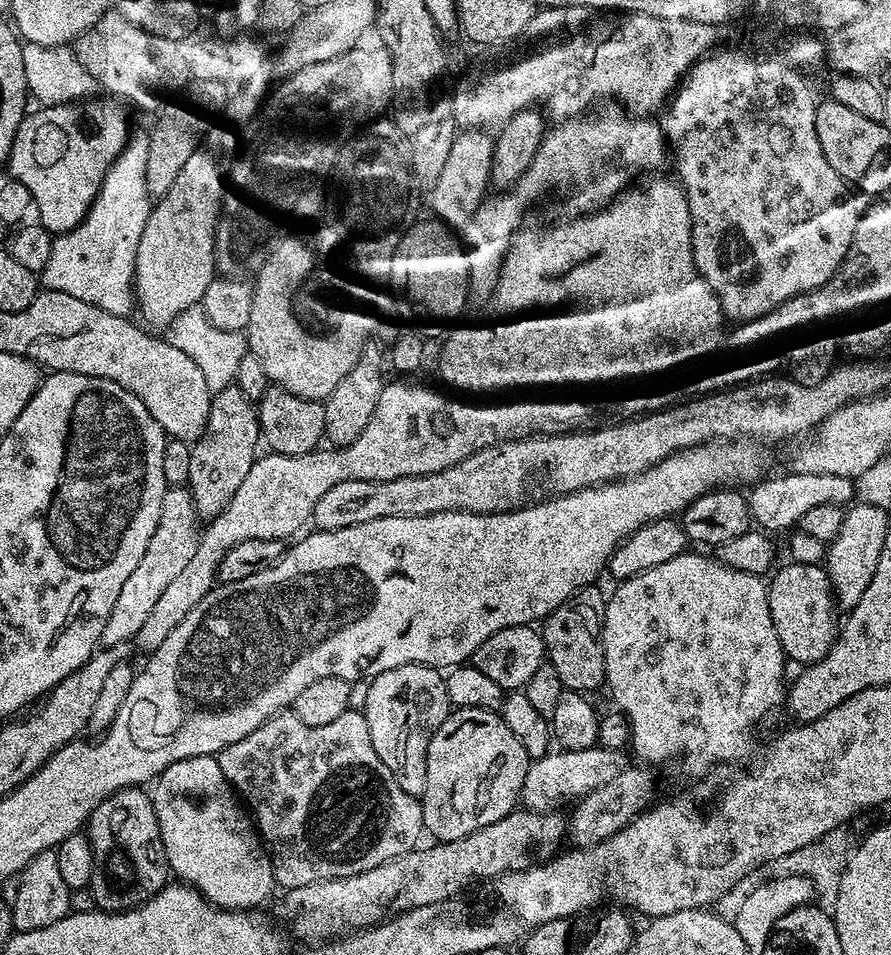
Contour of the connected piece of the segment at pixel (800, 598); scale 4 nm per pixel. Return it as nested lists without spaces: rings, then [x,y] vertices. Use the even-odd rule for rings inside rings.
[[[788,562],[788,565],[778,572],[771,577],[773,580],[768,584],[770,618],[774,618],[778,642],[791,663],[793,660],[794,663],[800,664],[799,666],[816,664],[830,651],[838,631],[837,621],[828,620],[823,624],[816,617],[816,611],[820,608],[820,600],[816,597],[816,583],[825,579],[825,569],[819,563],[802,565]]]

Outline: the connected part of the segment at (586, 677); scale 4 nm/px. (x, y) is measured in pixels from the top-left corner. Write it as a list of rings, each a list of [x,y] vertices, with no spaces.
[[[596,586],[578,589],[573,596],[566,602],[559,604],[542,621],[542,635],[547,663],[552,665],[552,669],[558,674],[558,678],[563,682],[565,689],[585,694],[592,694],[592,691],[599,684],[601,687],[606,680],[604,675],[604,643],[600,640],[600,632],[604,628],[606,596],[605,593],[600,593],[598,589],[599,587]]]

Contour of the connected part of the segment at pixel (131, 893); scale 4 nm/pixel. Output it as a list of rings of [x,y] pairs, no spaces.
[[[143,787],[123,788],[106,798],[92,811],[90,823],[86,828],[88,841],[92,844],[98,869],[98,878],[93,879],[90,887],[96,907],[101,912],[128,912],[144,904],[151,896],[157,896],[170,880],[170,869],[166,858],[166,846],[162,842],[162,830],[158,814],[152,805],[151,795]]]

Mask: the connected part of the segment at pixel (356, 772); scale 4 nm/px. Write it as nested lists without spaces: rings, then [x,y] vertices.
[[[363,711],[343,712],[334,722],[304,728],[302,734],[264,736],[263,731],[251,732],[218,753],[222,774],[246,805],[272,857],[272,873],[281,889],[362,874],[413,851],[421,843],[420,835],[426,832],[424,805],[394,782],[394,774],[378,758]]]

